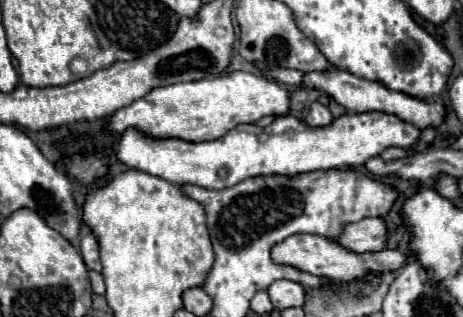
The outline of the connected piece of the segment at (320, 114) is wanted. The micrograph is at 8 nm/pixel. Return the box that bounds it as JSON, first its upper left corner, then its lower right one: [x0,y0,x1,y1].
[303,101,333,127]

